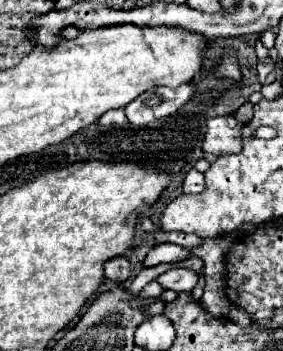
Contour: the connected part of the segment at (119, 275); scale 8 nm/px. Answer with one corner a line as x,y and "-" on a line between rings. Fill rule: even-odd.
116,256
112,260
104,262
104,274
106,278
114,280
114,282
124,282
130,278
130,262
126,256

